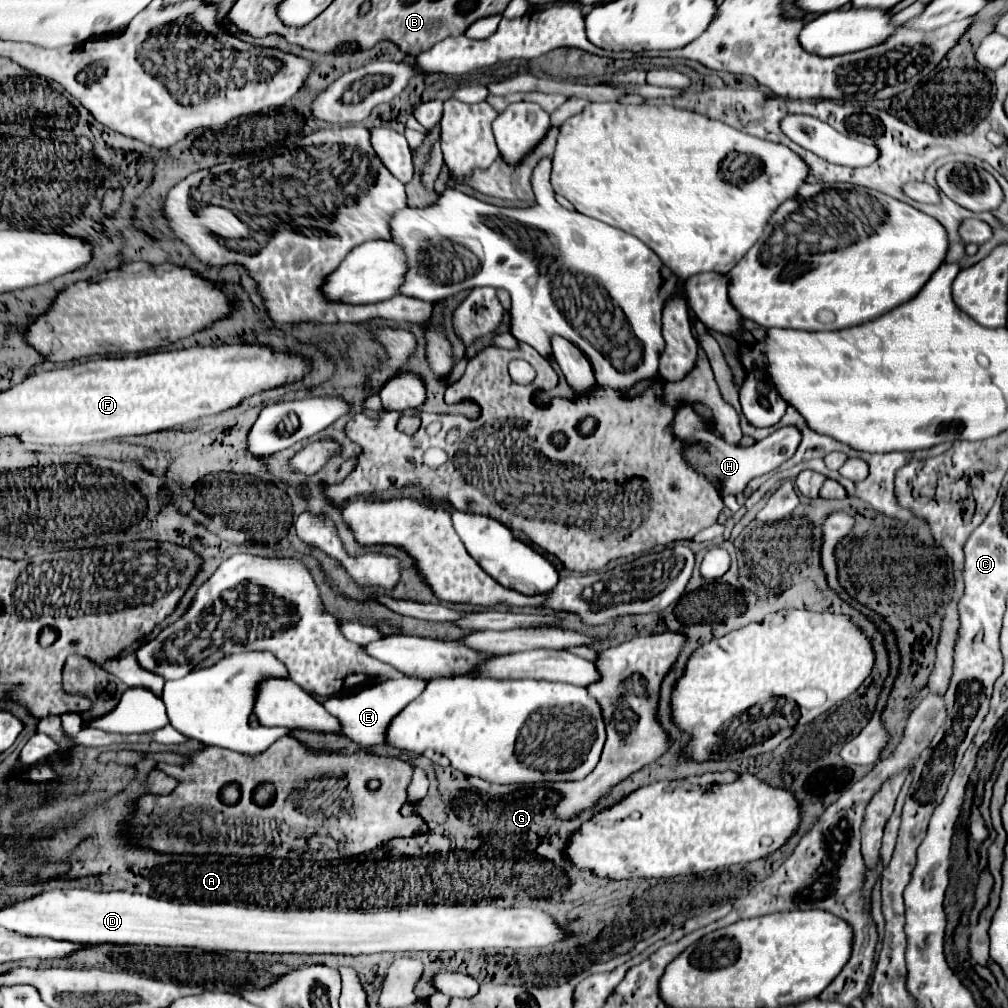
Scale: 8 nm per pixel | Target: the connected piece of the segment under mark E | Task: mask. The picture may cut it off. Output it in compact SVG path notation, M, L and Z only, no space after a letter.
M403 676L401 680L383 680L373 686L363 688L355 694L349 694L343 698L341 696L329 698L325 702L325 708L331 716L337 716L337 720L341 720L341 730L349 740L353 740L361 746L383 746L385 732L389 730L393 716L397 716L397 712L401 712L401 708L405 708L405 704L413 702L425 690L425 686L427 686L425 680L409 678L409 676Z

